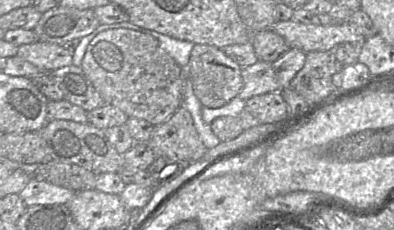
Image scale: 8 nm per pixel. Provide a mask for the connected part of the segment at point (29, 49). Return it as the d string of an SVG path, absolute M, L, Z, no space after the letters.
M43 41L18 46L16 56L32 63L43 72L52 72L73 62L72 54L61 45Z

